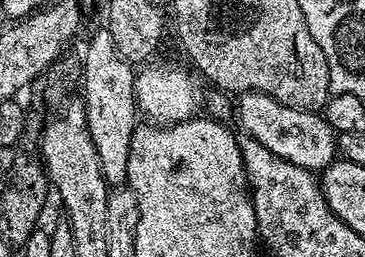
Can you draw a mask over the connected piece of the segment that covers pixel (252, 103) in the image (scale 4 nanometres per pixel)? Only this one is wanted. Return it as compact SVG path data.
M261 91L244 92L238 99L235 103L235 119L241 122L241 131L263 145L263 149L271 149L275 157L283 157L283 161L291 161L314 173L324 171L334 162L338 154L337 135L324 114L285 107Z

